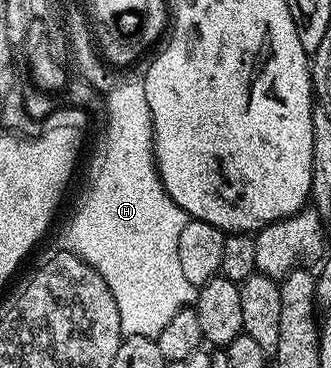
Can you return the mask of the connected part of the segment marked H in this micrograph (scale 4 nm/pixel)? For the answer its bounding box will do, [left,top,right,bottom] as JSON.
[67,83,197,338]

